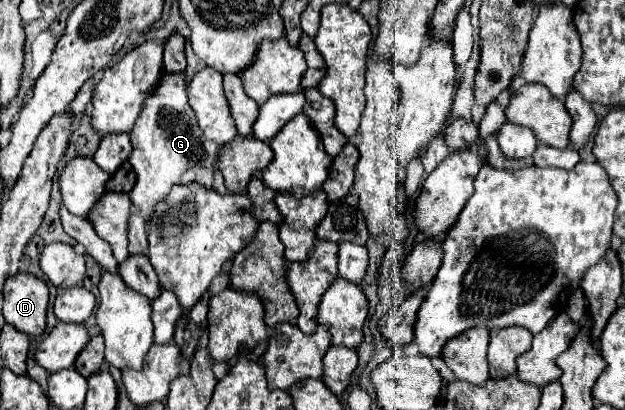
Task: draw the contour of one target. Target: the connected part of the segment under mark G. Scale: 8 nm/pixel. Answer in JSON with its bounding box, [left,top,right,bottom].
[128,30,218,220]

